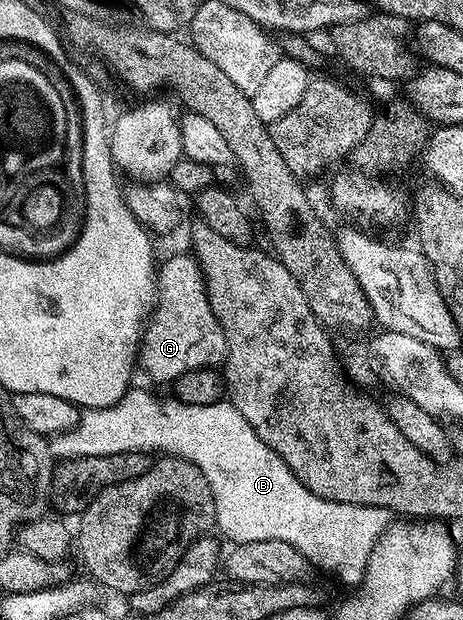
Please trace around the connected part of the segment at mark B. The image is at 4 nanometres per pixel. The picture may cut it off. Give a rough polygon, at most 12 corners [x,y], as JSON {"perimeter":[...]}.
{"perimeter":[[130,387],[57,458],[191,462],[234,545],[287,542],[356,586],[388,508],[319,498],[232,402]]}

